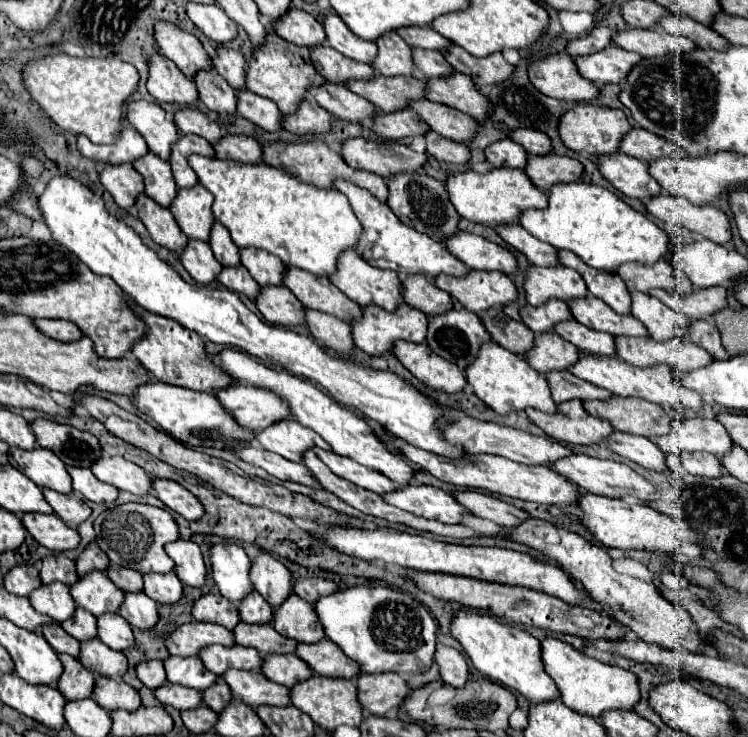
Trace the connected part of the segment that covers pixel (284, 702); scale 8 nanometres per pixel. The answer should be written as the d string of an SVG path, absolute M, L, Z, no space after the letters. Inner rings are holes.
M230 668L222 674L222 680L232 690L232 698L248 706L262 706L262 704L288 706L290 704L288 688L266 680L262 672L256 672L256 670L244 672L244 670Z

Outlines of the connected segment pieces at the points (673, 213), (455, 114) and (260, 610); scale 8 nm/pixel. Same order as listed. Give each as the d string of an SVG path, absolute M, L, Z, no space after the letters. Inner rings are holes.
M664 192L646 200L644 206L652 216L676 226L684 226L716 244L726 244L732 238L728 216L716 206L696 206L684 198L668 196Z
M426 98L412 100L408 102L408 106L418 112L418 116L428 124L430 130L438 132L444 138L464 142L468 140L468 136L472 136L472 132L476 132L476 120L456 108L430 102Z
M250 592L244 600L238 604L240 620L248 624L266 624L272 622L272 608L270 604L256 592Z

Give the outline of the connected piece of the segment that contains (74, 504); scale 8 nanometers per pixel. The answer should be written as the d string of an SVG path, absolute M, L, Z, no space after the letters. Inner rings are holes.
M42 488L42 494L44 494L44 500L50 504L50 508L54 510L54 514L58 518L62 518L64 522L80 524L92 514L90 506L80 496L76 496L74 492L72 494L60 494L56 490Z

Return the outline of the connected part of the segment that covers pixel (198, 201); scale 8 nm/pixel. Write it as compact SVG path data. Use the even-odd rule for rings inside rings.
M202 184L178 190L170 204L170 212L188 238L208 242L208 228L212 228L214 220L210 210L212 200L214 196Z

